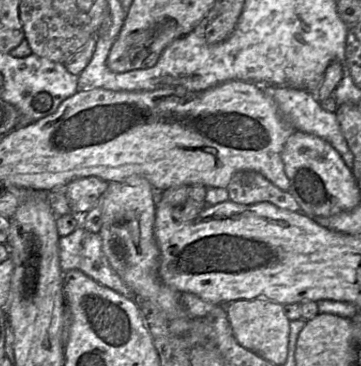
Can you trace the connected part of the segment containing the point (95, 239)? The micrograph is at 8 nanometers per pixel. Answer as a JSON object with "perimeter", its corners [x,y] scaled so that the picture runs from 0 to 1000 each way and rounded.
{"perimeter":[[[219,615],[205,634],[163,653],[166,730],[175,746],[216,738],[349,814],[368,801],[305,727],[283,686],[277,639],[260,639]]]}

